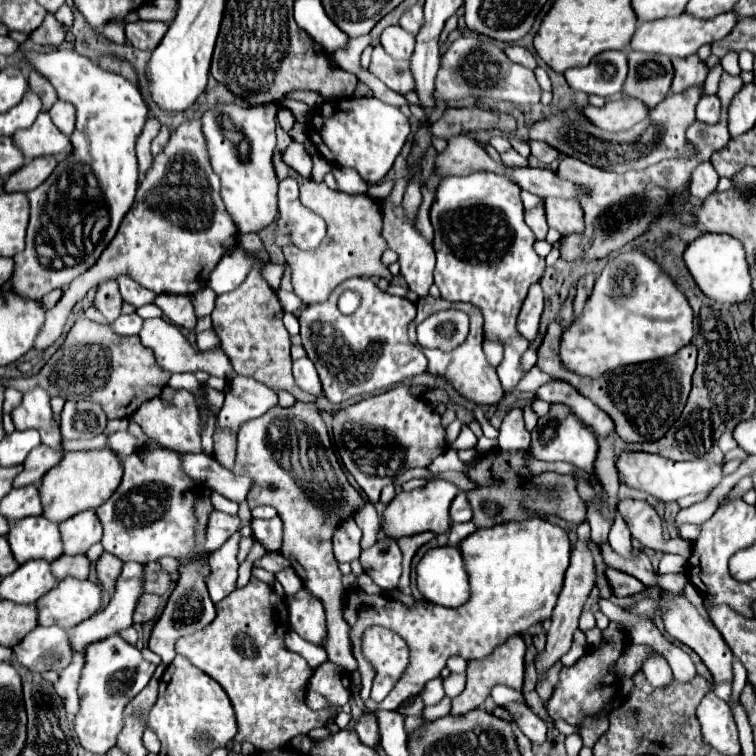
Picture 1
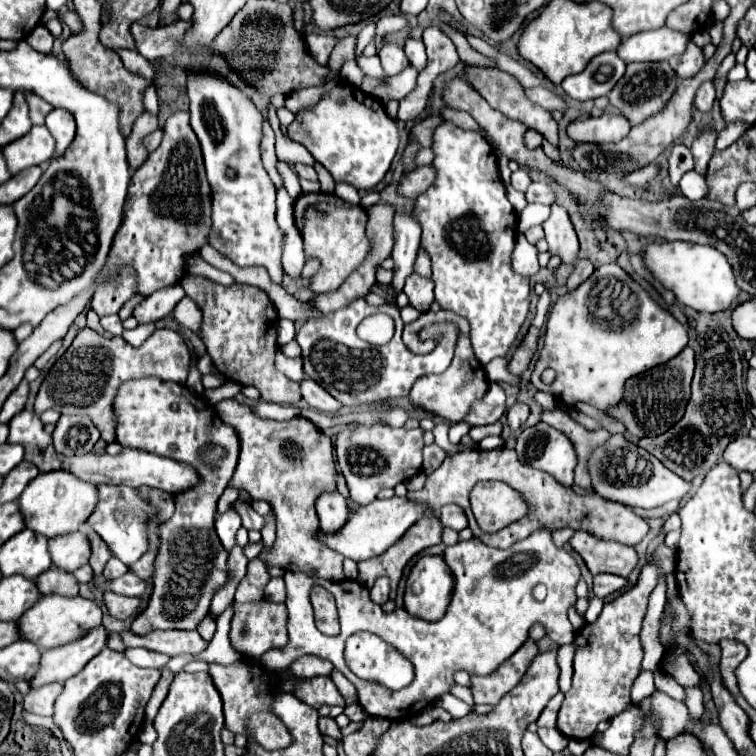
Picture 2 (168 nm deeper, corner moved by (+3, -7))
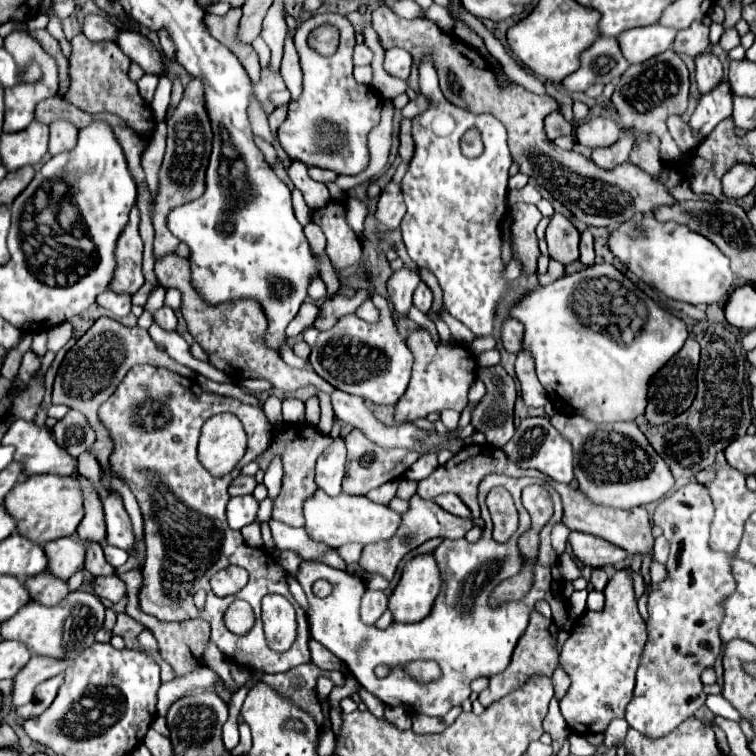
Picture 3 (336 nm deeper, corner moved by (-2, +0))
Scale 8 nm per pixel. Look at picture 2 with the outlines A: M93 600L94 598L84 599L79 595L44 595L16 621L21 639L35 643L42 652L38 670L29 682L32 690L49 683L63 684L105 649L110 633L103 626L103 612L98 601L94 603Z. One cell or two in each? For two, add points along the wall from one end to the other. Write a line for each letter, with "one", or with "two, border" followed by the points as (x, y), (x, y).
A: two, border (102, 626), (93, 627), (72, 642), (67, 642), (62, 646), (55, 646), (42, 652)

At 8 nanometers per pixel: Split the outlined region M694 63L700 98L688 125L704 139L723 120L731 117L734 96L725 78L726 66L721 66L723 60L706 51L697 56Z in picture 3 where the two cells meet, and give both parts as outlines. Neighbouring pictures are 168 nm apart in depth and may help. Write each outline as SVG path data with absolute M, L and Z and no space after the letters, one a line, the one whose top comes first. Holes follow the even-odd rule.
M709 51L704 52L700 56L694 59L696 65L696 84L697 94L708 94L715 89L721 81L726 80L725 72L726 66L723 64L723 60L714 55L714 53L709 53Z
M727 80L721 81L721 84L718 84L712 92L699 96L697 108L695 108L688 125L692 131L698 132L701 139L704 139L723 120L731 117L734 96Z

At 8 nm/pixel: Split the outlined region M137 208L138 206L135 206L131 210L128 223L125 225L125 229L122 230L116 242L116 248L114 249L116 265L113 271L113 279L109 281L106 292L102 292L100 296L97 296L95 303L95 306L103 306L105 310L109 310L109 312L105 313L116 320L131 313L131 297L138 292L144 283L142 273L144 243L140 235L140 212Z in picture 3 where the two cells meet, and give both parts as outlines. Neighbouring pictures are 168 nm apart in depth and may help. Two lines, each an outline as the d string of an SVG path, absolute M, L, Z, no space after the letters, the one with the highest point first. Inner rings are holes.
M135 206L125 229L122 230L114 249L116 265L113 279L109 281L106 290L117 295L133 297L144 283L142 259L144 243L140 235L140 212Z
M106 290L106 292L102 292L100 296L97 296L95 306L103 306L105 310L109 310L105 313L118 320L131 313L132 301L129 295L117 295L110 292L110 290Z

